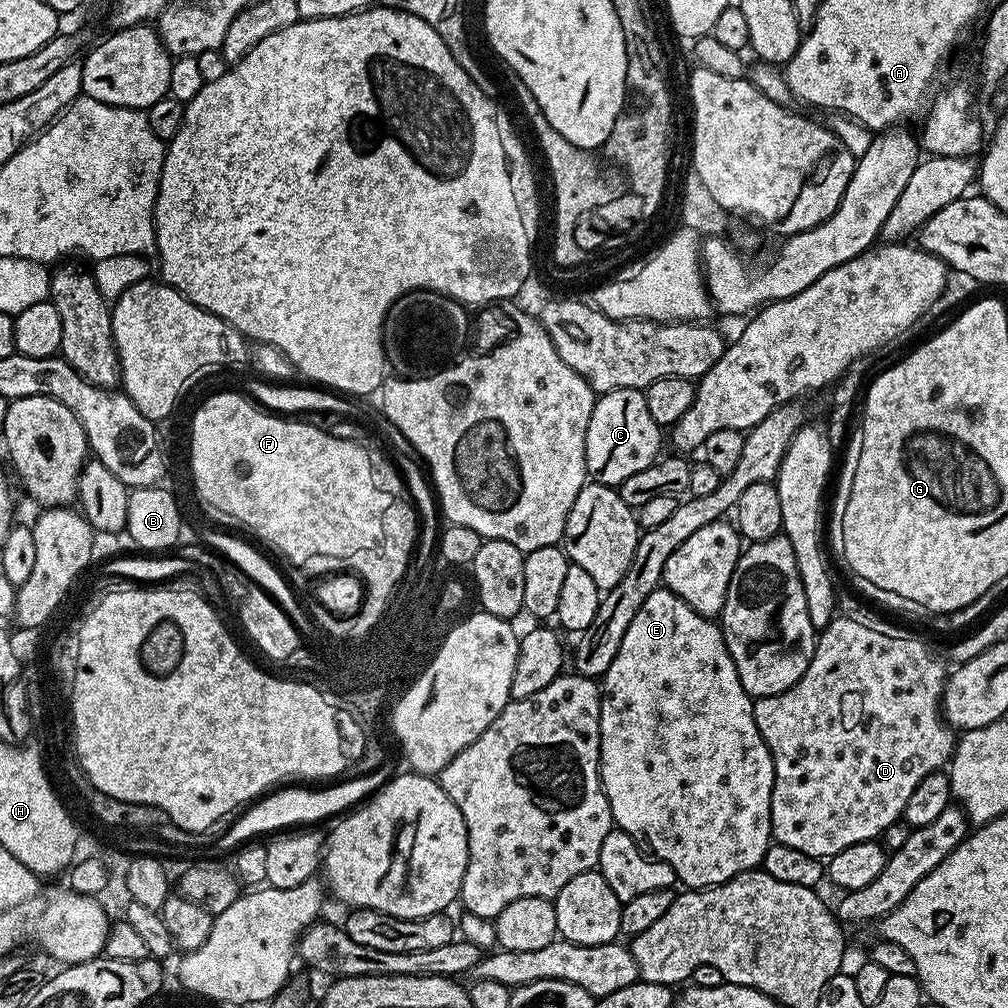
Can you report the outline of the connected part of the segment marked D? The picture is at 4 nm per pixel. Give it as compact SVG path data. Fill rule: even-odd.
M836 614L819 633L816 650L812 653L812 661L806 674L802 674L802 678L798 678L798 682L785 692L773 696L757 696L753 699L754 722L758 726L758 734L762 734L770 750L774 766L772 834L775 843L794 846L794 850L802 850L802 854L821 858L831 857L846 850L846 846L883 837L886 826L903 817L906 801L910 799L910 794L914 794L918 782L922 782L926 774L941 771L951 761L952 751L956 748L957 733L948 727L940 711L940 700L944 697L946 679L945 661L941 660L922 641L915 640L912 636L891 636L887 630L870 630L870 626L862 626L862 622L854 622L854 618Z

